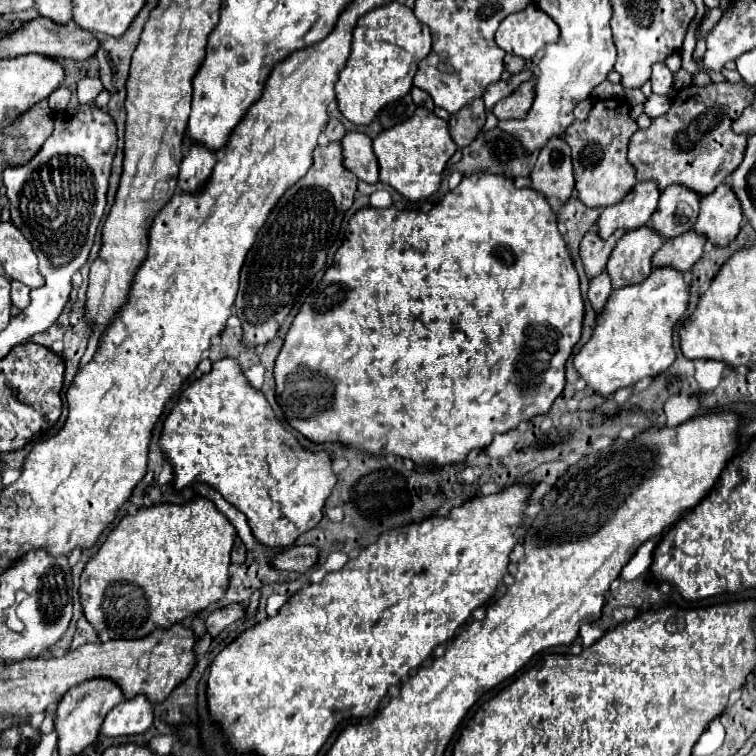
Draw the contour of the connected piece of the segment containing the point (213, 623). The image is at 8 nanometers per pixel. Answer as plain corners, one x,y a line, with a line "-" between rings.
230,604
230,606
226,606
226,608
218,608
218,610
214,610
214,612
206,618
206,622
204,622
206,632
208,632
212,638
216,638
228,624
232,624
234,620
238,620
238,618
242,618
242,616
244,616
244,608
242,608
240,604

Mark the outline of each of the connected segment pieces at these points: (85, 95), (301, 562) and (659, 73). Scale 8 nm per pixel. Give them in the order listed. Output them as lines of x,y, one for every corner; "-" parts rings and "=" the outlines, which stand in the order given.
82,78
78,82
78,100
80,104
90,104
100,92
102,92
102,82
98,78
=
292,546
276,556
276,566
290,572
308,572
318,562
318,552
314,546
=
658,62
652,66
652,92
668,96
672,90
672,72
666,68
664,62

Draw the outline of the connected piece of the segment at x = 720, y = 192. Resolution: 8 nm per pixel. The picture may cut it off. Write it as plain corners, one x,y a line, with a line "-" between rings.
720,184
712,194
700,200
700,214
694,232
706,236
714,246
728,246
742,222
742,208
728,184

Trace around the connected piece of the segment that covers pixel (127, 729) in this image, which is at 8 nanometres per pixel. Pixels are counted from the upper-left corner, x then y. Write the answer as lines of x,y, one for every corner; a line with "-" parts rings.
134,696
132,700
124,700
108,712
102,722
102,734
110,738
144,734
150,728
152,718
152,704
148,704
146,696

